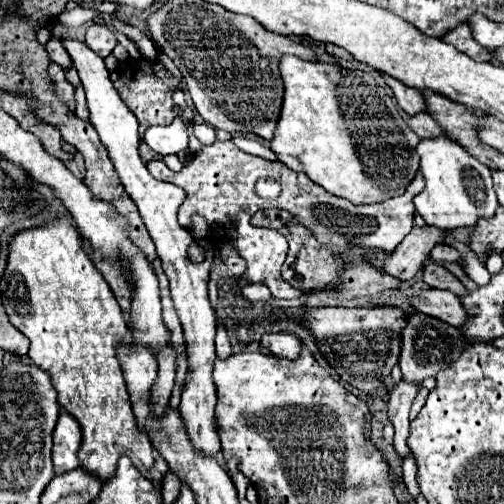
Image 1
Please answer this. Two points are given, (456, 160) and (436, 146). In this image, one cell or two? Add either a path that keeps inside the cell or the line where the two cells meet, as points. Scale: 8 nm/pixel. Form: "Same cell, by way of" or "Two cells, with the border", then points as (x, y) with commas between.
Same cell, by way of (445, 158)

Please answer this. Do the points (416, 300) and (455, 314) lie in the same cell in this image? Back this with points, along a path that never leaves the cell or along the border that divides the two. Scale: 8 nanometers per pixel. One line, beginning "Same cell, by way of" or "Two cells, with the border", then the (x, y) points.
Same cell, by way of (436, 310)

